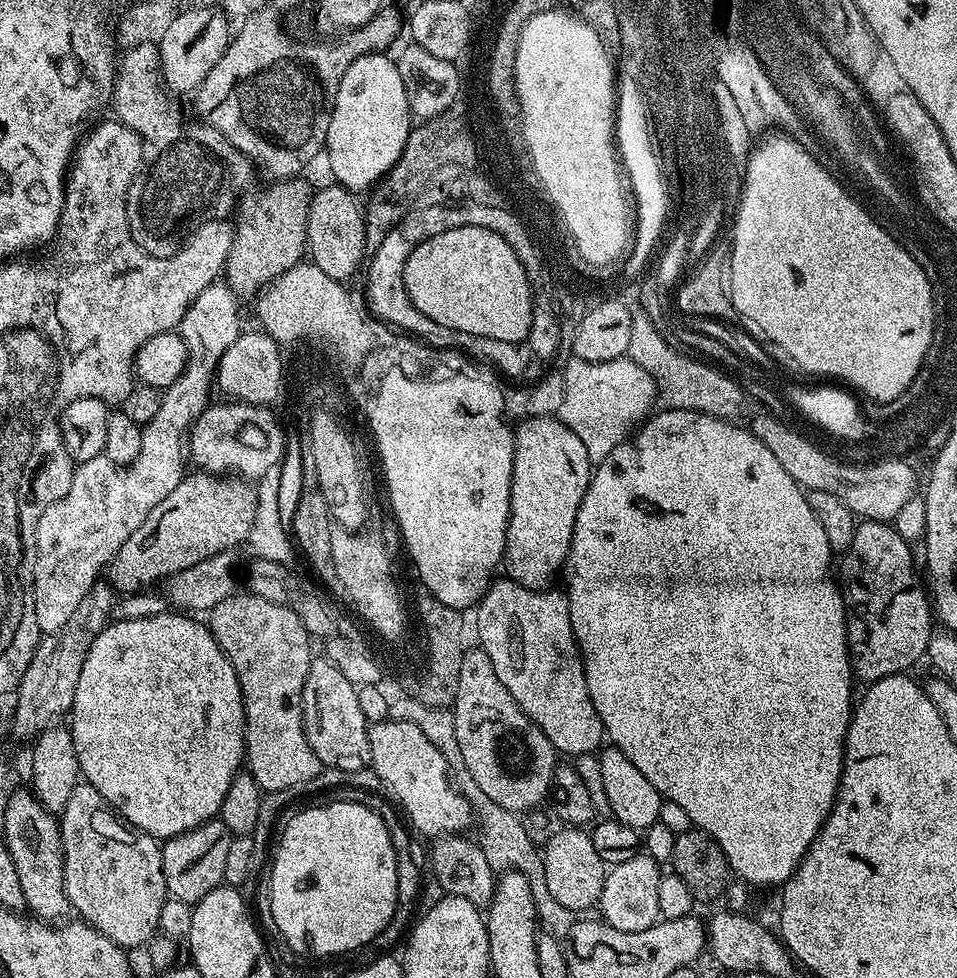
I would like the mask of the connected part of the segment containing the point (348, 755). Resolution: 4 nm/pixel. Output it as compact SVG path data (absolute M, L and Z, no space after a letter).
M314 658L310 662L310 670L306 670L306 684L302 686L302 722L304 723L304 733L306 742L310 742L310 750L318 754L321 765L328 764L352 764L356 768L367 765L370 761L370 738L368 729L370 727L368 719L362 714L362 706L358 706L357 685L350 682L350 678L345 678L342 670L334 666L327 658Z

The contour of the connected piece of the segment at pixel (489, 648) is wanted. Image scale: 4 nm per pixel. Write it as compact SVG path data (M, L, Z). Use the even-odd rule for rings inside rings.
M511 578L500 579L493 579L474 608L476 636L480 639L477 641L494 665L498 682L506 686L510 698L514 698L520 709L540 727L542 734L550 738L557 753L564 755L565 752L568 758L595 753L605 743L606 737L602 718L598 718L598 710L594 710L594 702L590 702L590 690L586 690L584 662L570 626L567 595L563 591L527 588L515 584Z

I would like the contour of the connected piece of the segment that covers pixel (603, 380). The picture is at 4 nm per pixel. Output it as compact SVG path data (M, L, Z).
M572 358L563 365L562 371L566 395L562 398L559 419L578 434L593 462L604 460L629 439L630 433L653 411L658 400L656 379L631 358L610 362L586 362Z

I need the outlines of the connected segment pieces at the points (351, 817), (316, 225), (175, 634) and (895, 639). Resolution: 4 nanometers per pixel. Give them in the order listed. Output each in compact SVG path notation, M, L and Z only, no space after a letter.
M334 800L323 803L317 808L304 808L297 816L289 818L288 825L285 826L284 833L280 836L280 845L277 848L275 845L274 855L270 860L272 881L268 884L268 908L272 911L272 920L276 923L277 930L280 931L279 939L289 948L293 948L295 952L309 958L336 958L332 956L352 952L355 948L365 947L367 949L373 938L390 922L396 909L398 878L396 877L394 846L391 845L390 834L382 822L382 818L378 818L378 814L374 814L374 810L370 810L364 804L357 804L354 800Z
M328 182L325 188L312 192L312 201L308 207L307 255L311 263L318 266L318 270L323 270L330 274L330 278L341 282L348 282L359 268L361 271L366 260L364 214L361 205L356 205L356 200L357 197L341 184Z
M169 610L150 618L107 623L101 633L94 638L89 653L86 654L70 711L70 719L72 718L70 731L83 779L94 785L98 794L102 794L102 798L106 798L109 806L115 808L127 823L146 834L155 836L161 842L186 830L194 830L207 820L217 819L222 798L226 798L226 790L230 790L230 782L234 782L237 772L241 771L246 760L244 699L240 693L238 678L234 674L234 666L230 666L226 654L218 646L207 623L200 621L199 624L196 620L199 619L176 610Z
M864 520L857 523L854 542L842 556L844 569L841 572L839 569L838 572L842 581L844 610L848 622L848 657L857 681L871 682L907 673L908 667L918 663L927 653L928 643L934 635L934 612L930 607L930 596L925 585L923 588L916 577L912 548L904 541L903 534L892 527L896 526L882 520Z

